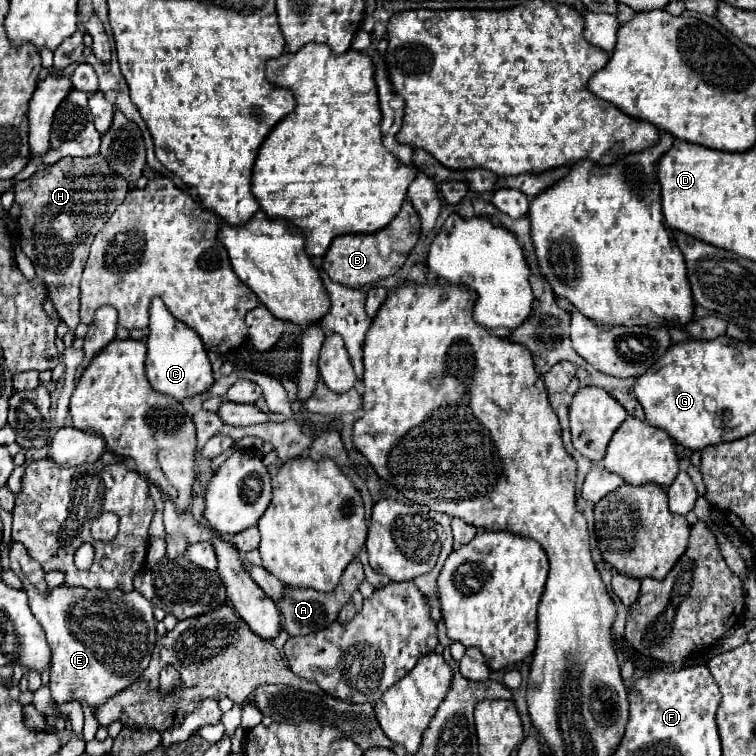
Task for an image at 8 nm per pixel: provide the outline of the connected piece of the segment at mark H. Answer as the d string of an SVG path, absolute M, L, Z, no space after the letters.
M99 154L91 158L63 158L53 166L41 166L41 170L37 170L31 178L15 182L15 202L21 206L21 250L33 262L37 276L45 282L49 298L71 332L79 326L79 280L87 262L91 240L103 228L105 220L115 212L115 208L125 200L127 190L129 184L121 176L113 174L109 164Z

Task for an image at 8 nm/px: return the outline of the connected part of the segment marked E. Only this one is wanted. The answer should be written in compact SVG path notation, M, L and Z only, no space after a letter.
M9 546L11 570L21 578L29 596L33 616L47 634L51 648L51 680L53 700L59 704L81 702L99 708L103 700L123 692L133 684L151 660L157 640L153 606L139 592L101 592L87 588L57 586L47 592L43 568L27 554L23 546Z

